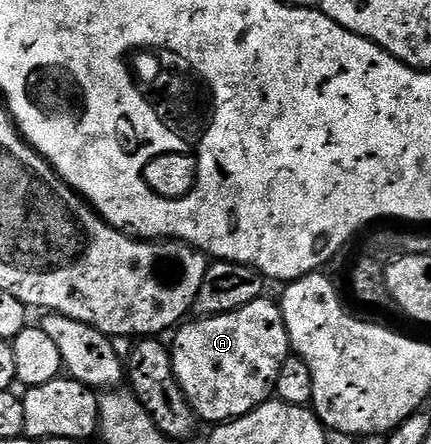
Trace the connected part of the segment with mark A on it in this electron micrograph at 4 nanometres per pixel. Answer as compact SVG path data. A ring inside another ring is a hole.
M262 297L231 313L194 320L194 323L186 322L176 328L171 354L175 377L198 420L205 422L206 419L209 425L220 425L251 413L261 403L270 402L279 381L279 369L283 369L283 361L291 357L289 334L280 306L274 300L272 303L269 297Z

